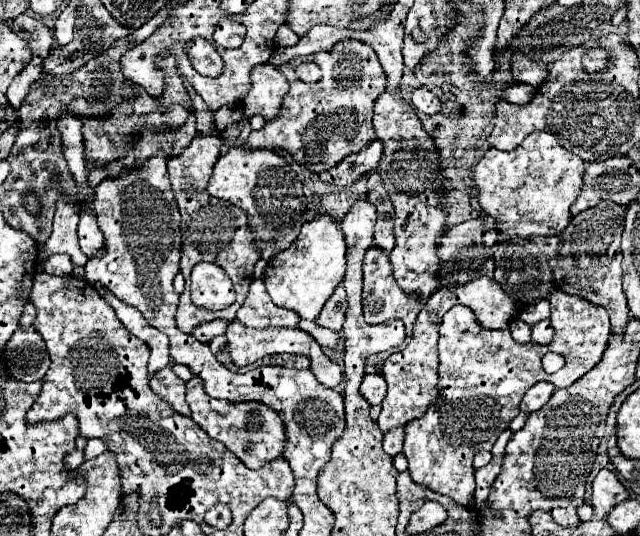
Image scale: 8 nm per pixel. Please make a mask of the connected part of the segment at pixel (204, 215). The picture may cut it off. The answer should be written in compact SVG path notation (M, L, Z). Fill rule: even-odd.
M197 133L195 139L191 141L191 145L183 151L183 155L179 155L179 159L171 159L167 163L169 167L169 177L171 177L171 189L175 193L177 199L177 207L181 213L181 237L183 237L183 247L181 247L181 273L185 277L185 283L189 285L189 275L191 269L199 263L199 261L209 261L219 265L229 279L233 281L235 293L237 293L237 301L225 309L225 311L205 311L205 309L197 309L197 307L179 307L175 313L175 321L177 327L183 333L193 333L193 329L201 323L213 321L213 319L223 319L223 321L233 321L237 309L243 305L249 285L253 281L253 267L259 259L259 251L255 251L255 245L251 243L253 235L247 229L247 221L243 215L243 211L239 211L239 207L223 201L223 199L215 199L211 195L207 195L207 181L212 175L213 167L220 157L221 145L223 141L217 135L201 135Z

